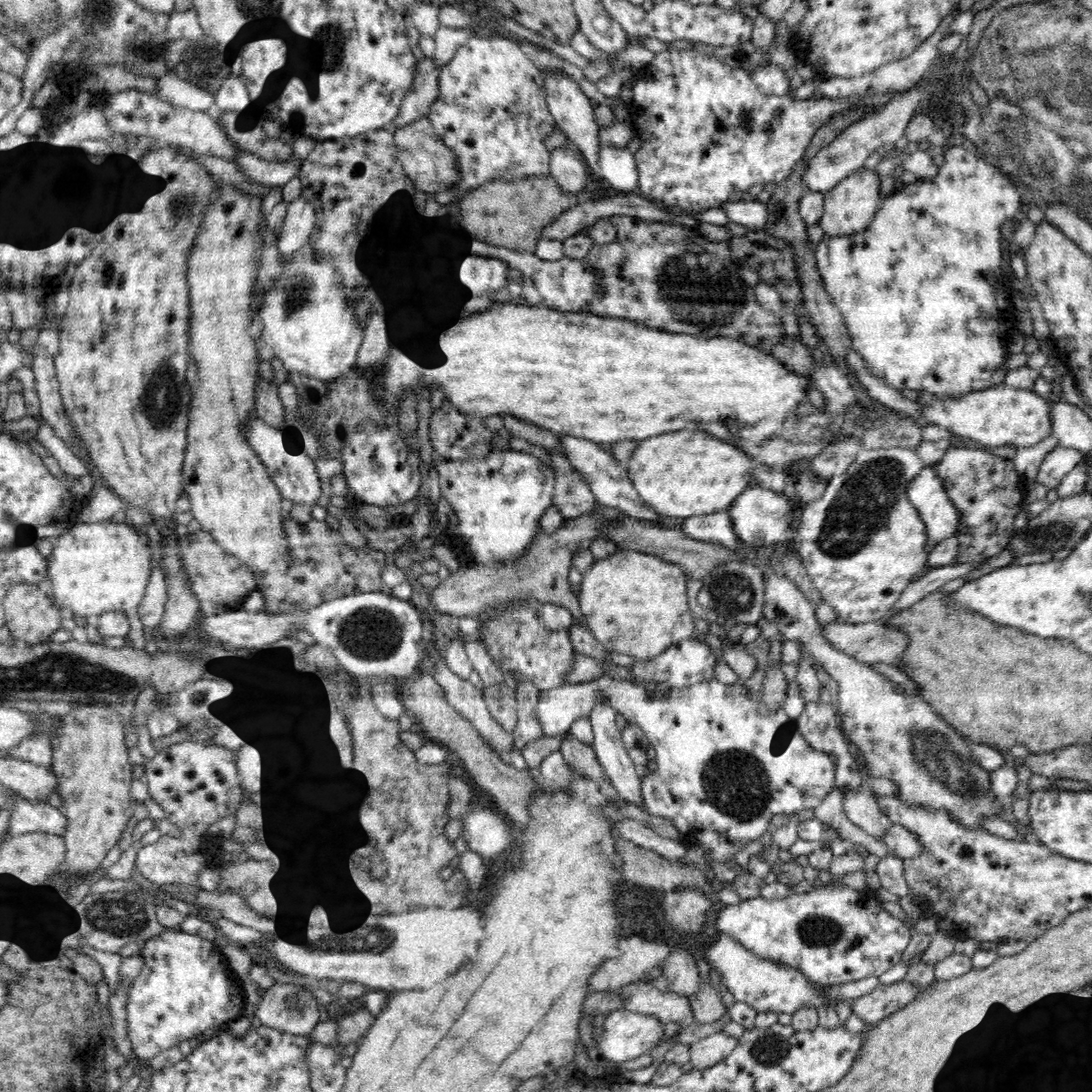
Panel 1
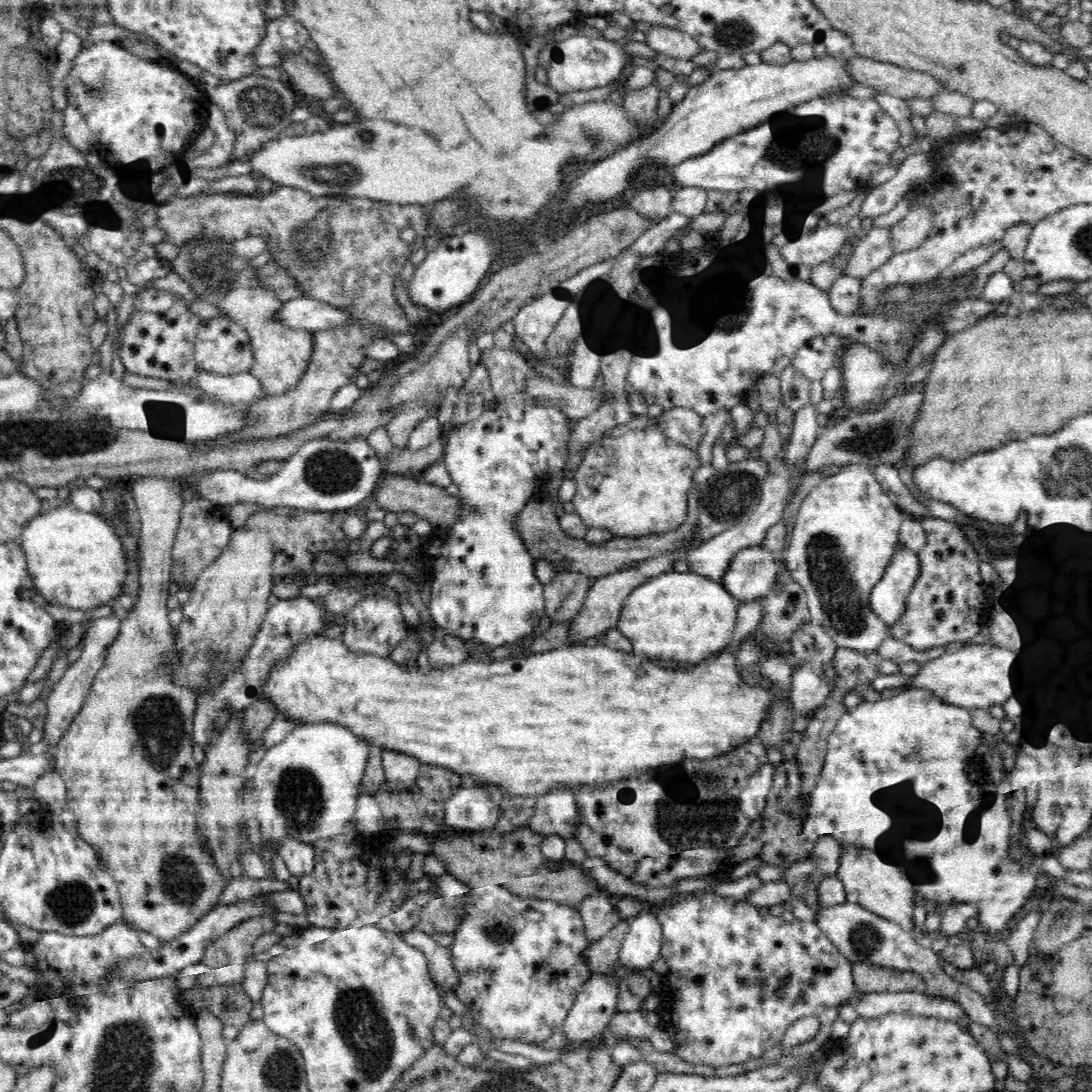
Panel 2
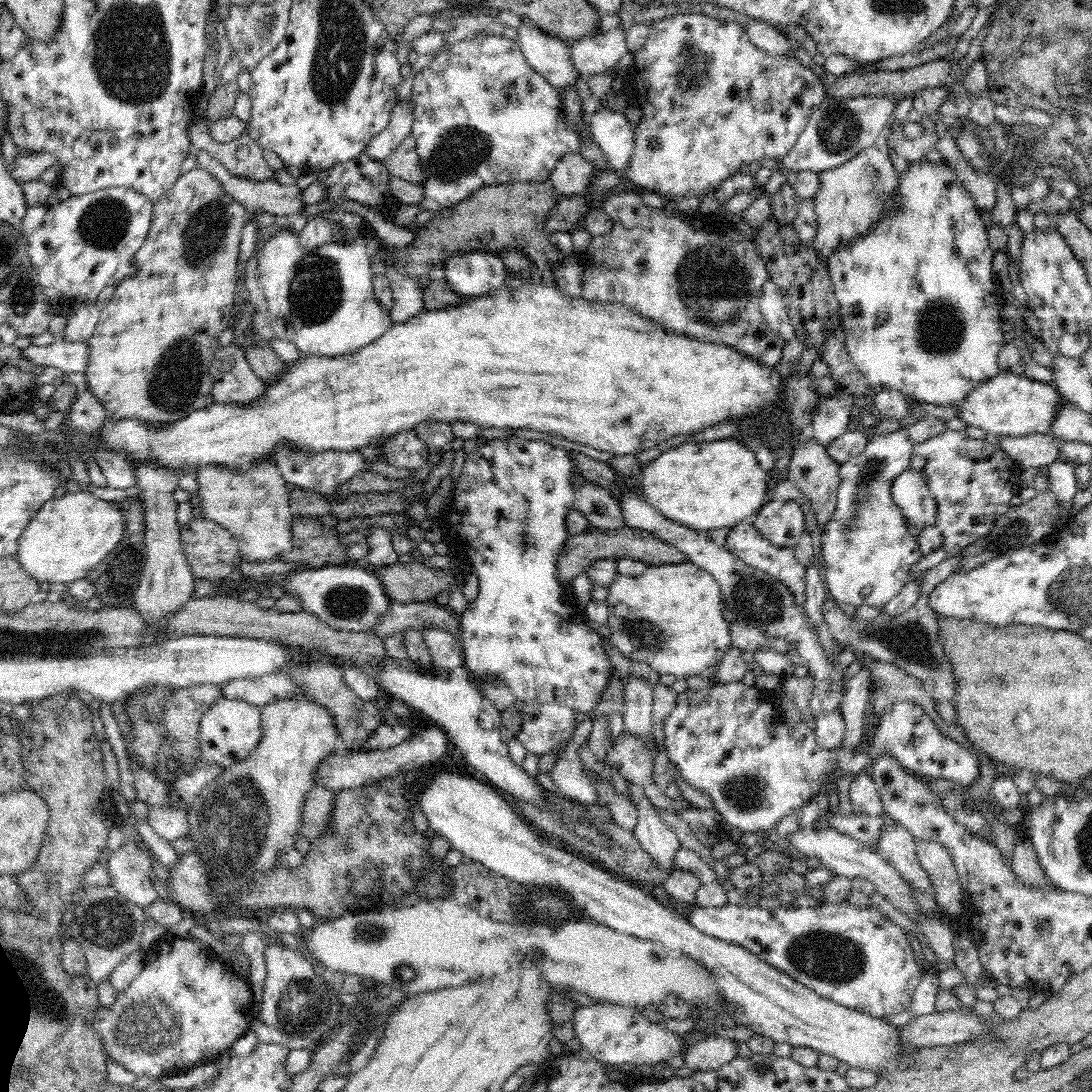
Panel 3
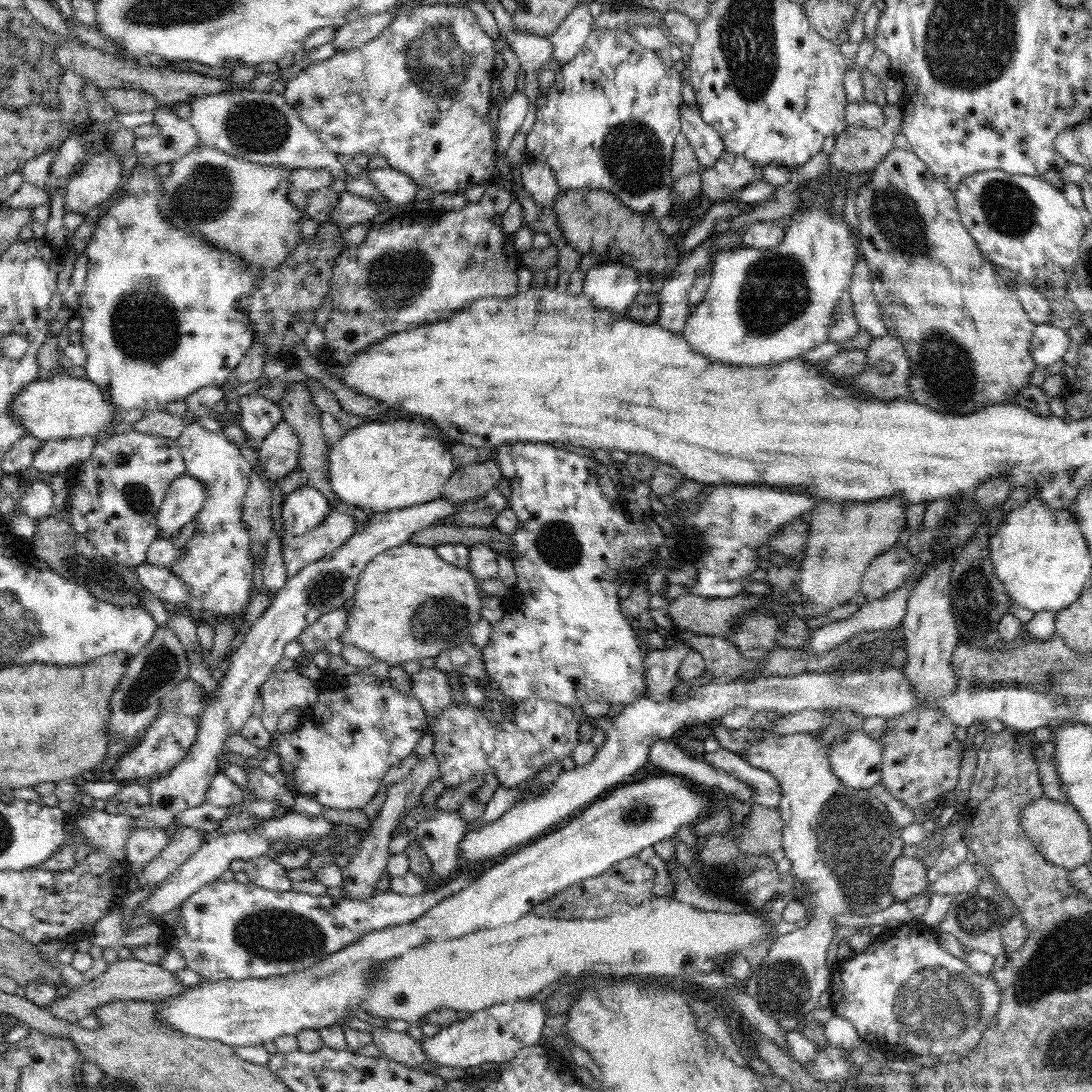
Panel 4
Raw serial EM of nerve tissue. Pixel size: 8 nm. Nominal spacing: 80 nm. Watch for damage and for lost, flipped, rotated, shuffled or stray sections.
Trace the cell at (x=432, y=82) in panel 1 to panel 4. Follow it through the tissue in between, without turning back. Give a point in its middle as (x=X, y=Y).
(x=708, y=145)

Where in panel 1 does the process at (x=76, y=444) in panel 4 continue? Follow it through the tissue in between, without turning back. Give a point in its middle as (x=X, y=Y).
(x=1060, y=460)

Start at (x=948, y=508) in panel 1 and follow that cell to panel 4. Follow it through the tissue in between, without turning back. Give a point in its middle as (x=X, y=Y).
(x=185, y=498)

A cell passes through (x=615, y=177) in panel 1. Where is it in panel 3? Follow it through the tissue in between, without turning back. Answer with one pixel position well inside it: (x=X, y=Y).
(x=610, y=129)

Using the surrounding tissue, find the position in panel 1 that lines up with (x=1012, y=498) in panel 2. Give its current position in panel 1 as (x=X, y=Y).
(x=1037, y=581)

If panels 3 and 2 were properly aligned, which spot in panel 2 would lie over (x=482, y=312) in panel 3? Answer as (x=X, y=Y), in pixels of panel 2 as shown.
(x=470, y=772)

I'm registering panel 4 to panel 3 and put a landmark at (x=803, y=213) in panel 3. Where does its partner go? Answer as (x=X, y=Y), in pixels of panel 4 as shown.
(x=303, y=211)

